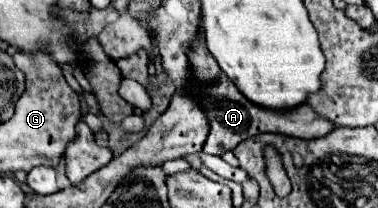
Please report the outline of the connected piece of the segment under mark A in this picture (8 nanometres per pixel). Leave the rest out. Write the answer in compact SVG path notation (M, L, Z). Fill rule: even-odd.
M221 74L219 84L209 84L197 90L199 94L199 102L209 118L211 124L211 132L207 136L207 142L203 146L205 154L213 154L213 156L221 156L227 150L233 150L239 142L263 134L263 132L275 132L275 134L285 134L285 136L293 136L293 138L301 138L301 140L313 140L319 136L327 136L329 132L333 132L337 126L331 124L327 118L319 116L311 106L303 104L297 106L293 110L287 112L279 112L279 110L265 110L259 108L255 104L251 104L237 88L235 84L231 84L231 80Z

